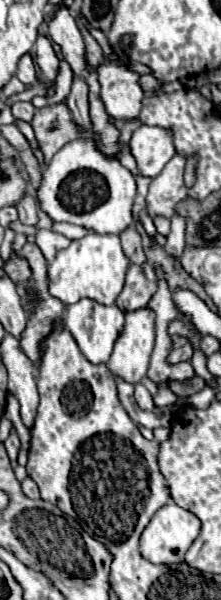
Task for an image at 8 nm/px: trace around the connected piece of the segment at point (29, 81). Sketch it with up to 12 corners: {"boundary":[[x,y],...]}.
{"boundary":[[23,55],[17,77],[25,85],[35,85],[35,65],[31,55]]}

